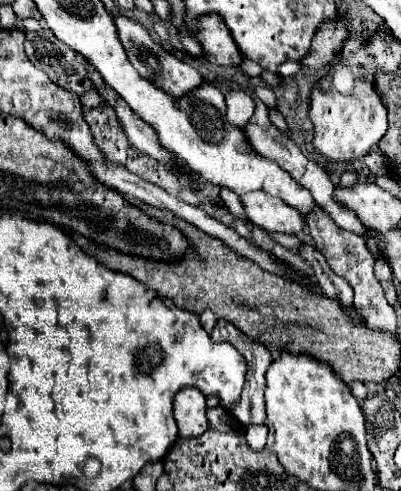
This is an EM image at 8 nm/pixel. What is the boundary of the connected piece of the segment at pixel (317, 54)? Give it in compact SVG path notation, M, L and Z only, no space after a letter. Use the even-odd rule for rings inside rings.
M340 18L332 20L330 24L324 24L312 42L312 52L302 60L302 66L320 68L322 64L330 62L336 56L338 48L342 46L346 34L348 32Z

